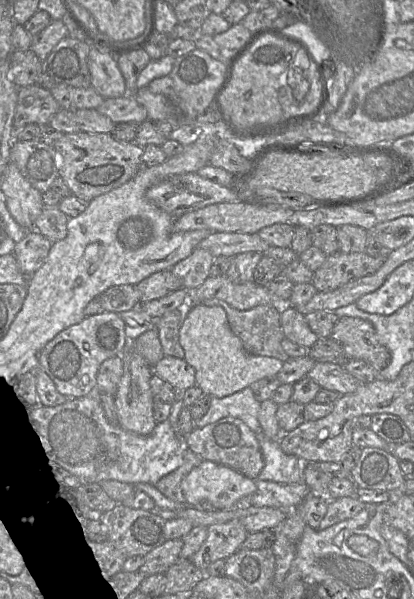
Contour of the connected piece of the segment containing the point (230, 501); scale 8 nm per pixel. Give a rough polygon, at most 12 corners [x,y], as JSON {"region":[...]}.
{"region":[[208,460],[183,478],[188,506],[229,510],[255,480]]}

